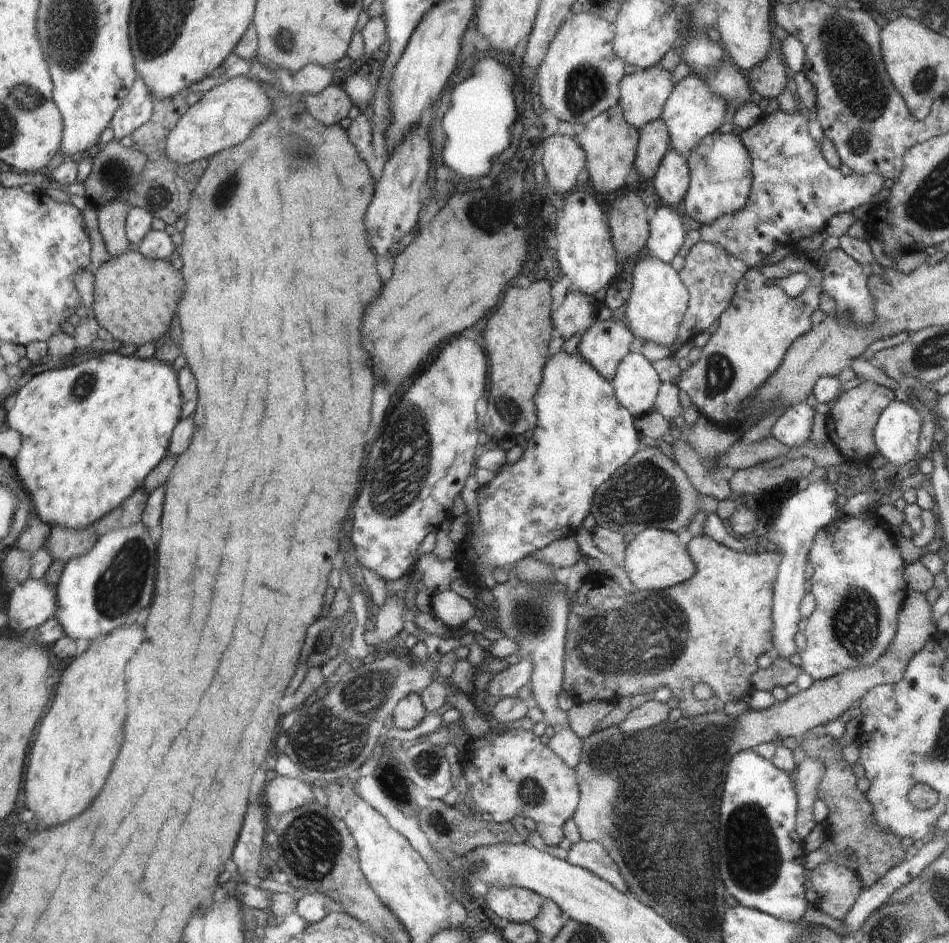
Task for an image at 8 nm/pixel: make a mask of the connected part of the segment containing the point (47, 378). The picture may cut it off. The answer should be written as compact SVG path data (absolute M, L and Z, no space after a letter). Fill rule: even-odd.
M107 353L102 354L102 356L96 356L96 358L90 358L90 360L86 360L76 366L62 368L62 370L47 370L32 377L25 386L16 391L14 398L9 401L7 423L10 429L22 434L22 446L14 459L14 463L24 488L31 496L33 517L38 522L47 524L50 528L58 525L62 528L84 529L102 517L108 516L110 512L122 505L128 497L131 497L143 486L145 478L166 456L172 430L178 424L180 412L182 412L180 410L180 404L182 404L180 394L182 392L179 389L179 380L176 380L176 374L172 372L172 368L154 357L151 359L138 359L134 355L127 357L120 356L117 353Z

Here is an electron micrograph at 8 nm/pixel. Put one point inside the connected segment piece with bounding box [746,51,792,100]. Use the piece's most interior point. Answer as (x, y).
(769, 79)

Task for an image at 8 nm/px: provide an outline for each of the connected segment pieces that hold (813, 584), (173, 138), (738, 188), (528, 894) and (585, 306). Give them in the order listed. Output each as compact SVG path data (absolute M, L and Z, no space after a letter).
M842 514L839 519L816 533L808 560L815 569L807 587L815 598L816 606L807 618L807 627L803 632L806 648L798 651L802 659L801 669L812 680L819 681L835 677L842 671L876 664L892 644L897 618L908 590L903 575L906 564L898 546L888 534L887 526L876 515L861 515L857 518Z
M239 75L216 85L183 114L167 137L167 154L177 163L189 165L214 157L224 149L238 146L254 132L271 112L271 102L262 83Z
M720 129L702 138L687 156L690 165L690 188L683 198L686 214L696 222L710 225L724 214L743 209L751 191L753 172L751 158L743 145L738 131L724 133Z
M488 887L485 897L488 908L494 911L494 914L517 923L534 920L542 909L543 899L542 895L524 887Z
M568 292L562 305L553 312L558 335L566 340L576 333L584 334L596 319L593 301L594 297L590 295Z

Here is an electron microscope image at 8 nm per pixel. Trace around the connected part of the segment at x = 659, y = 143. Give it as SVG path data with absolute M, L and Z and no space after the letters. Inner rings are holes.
M663 117L649 122L640 128L639 156L636 157L636 168L646 179L654 178L671 148L670 131Z

